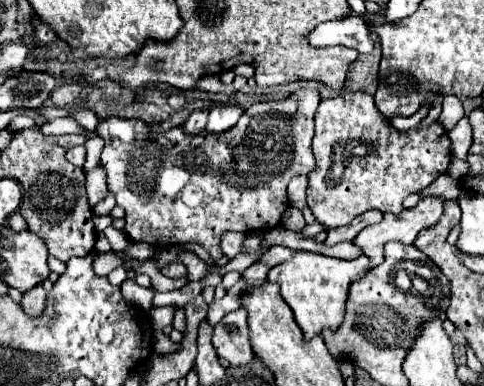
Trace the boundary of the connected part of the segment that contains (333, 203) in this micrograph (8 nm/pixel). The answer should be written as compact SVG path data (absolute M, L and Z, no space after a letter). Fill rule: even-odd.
M344 93L320 103L316 111L316 133L312 151L316 169L308 175L308 207L328 229L342 227L368 209L400 213L402 201L410 193L422 191L450 167L450 139L440 123L426 129L396 131L378 113L374 99L366 93ZM334 163L344 165L342 179L334 179Z

